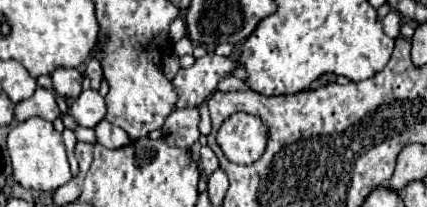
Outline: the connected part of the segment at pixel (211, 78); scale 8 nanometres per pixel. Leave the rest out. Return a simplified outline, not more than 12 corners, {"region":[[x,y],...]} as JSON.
{"region":[[207,53],[179,69],[175,107],[199,107],[235,59]]}

